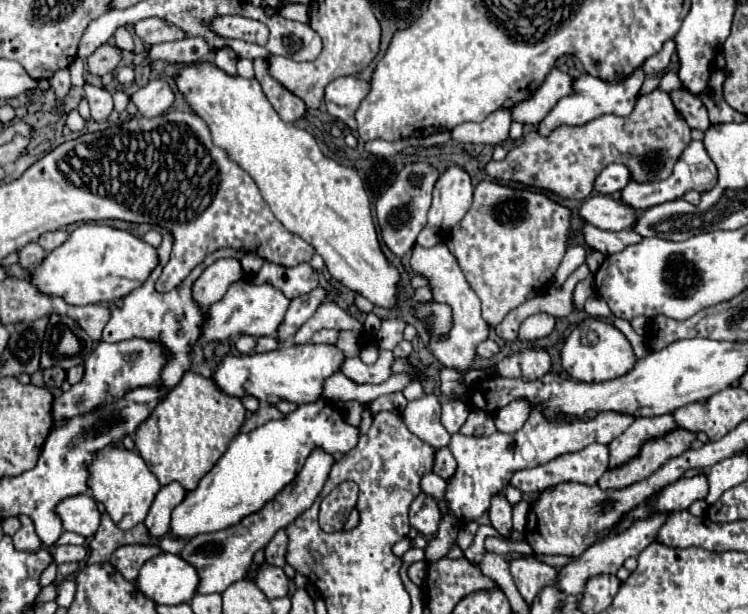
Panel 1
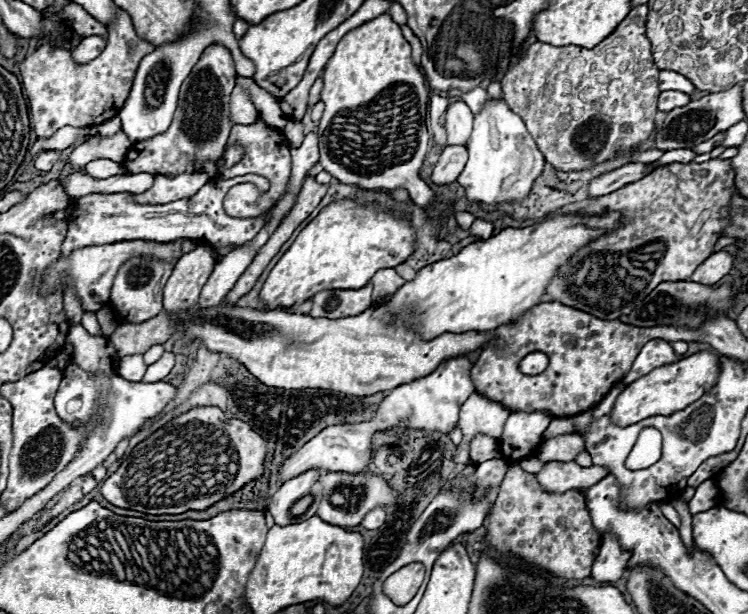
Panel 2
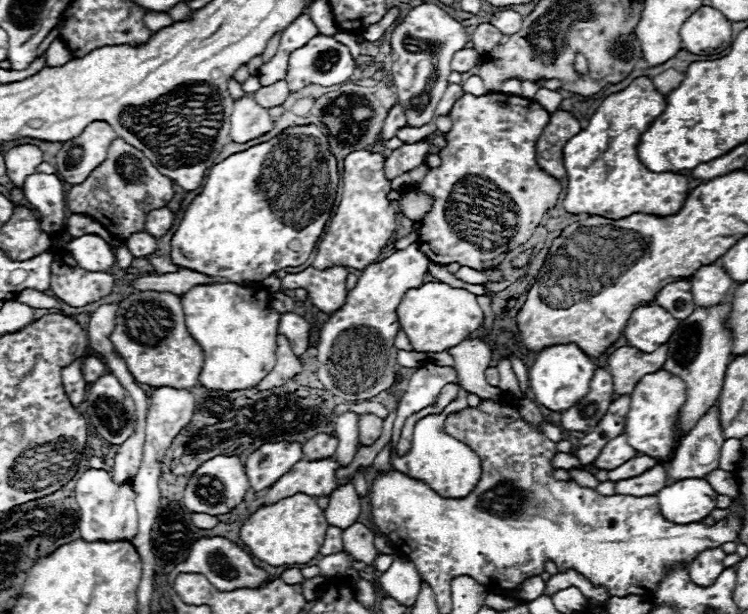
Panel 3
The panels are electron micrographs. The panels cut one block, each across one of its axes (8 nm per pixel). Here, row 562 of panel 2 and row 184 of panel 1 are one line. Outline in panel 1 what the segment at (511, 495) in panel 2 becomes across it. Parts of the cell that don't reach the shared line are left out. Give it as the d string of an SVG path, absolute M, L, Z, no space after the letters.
M654 90L646 96L640 96L632 114L626 116L626 118L610 114L610 116L600 116L600 118L584 124L584 126L560 126L548 138L542 138L538 132L532 130L532 132L524 134L524 140L522 140L520 146L512 148L508 152L506 160L490 162L486 166L486 172L492 178L504 180L504 182L516 180L516 182L522 182L526 186L534 186L534 188L554 192L562 198L584 200L584 198L588 198L588 192L592 192L592 184L594 184L594 178L598 176L598 172L604 166L608 166L610 162L622 162L630 170L632 180L636 180L636 182L666 180L672 174L672 168L678 162L684 148L688 146L688 142L690 142L690 128L684 122L684 118L678 116L678 112L676 112L676 108L670 100L670 94Z

